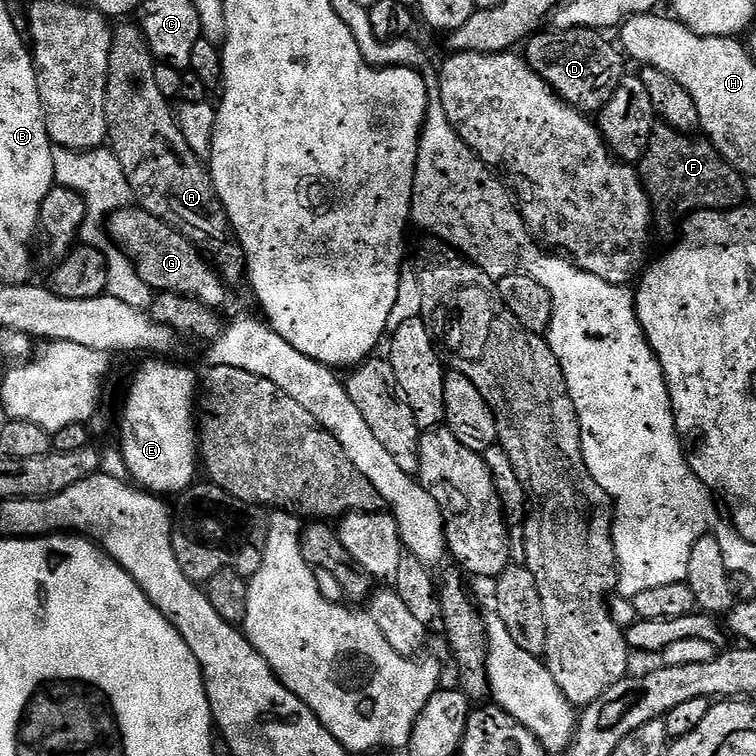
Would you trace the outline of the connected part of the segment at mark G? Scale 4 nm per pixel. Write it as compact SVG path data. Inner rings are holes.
M129 206L111 213L106 227L111 243L132 260L132 265L146 286L157 293L177 292L180 296L202 302L208 308L220 310L228 300L229 289L213 270L207 259L192 245L191 240L178 229L154 218L154 214L139 206ZM228 291L228 292L227 292Z

